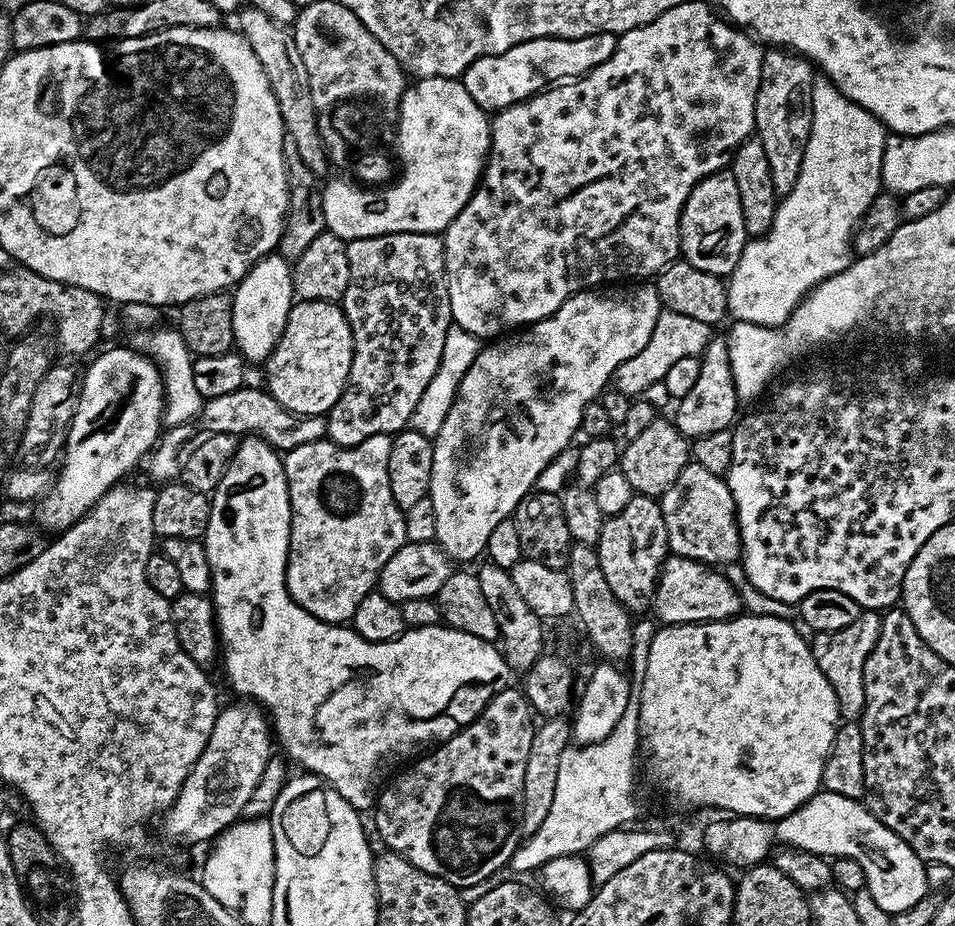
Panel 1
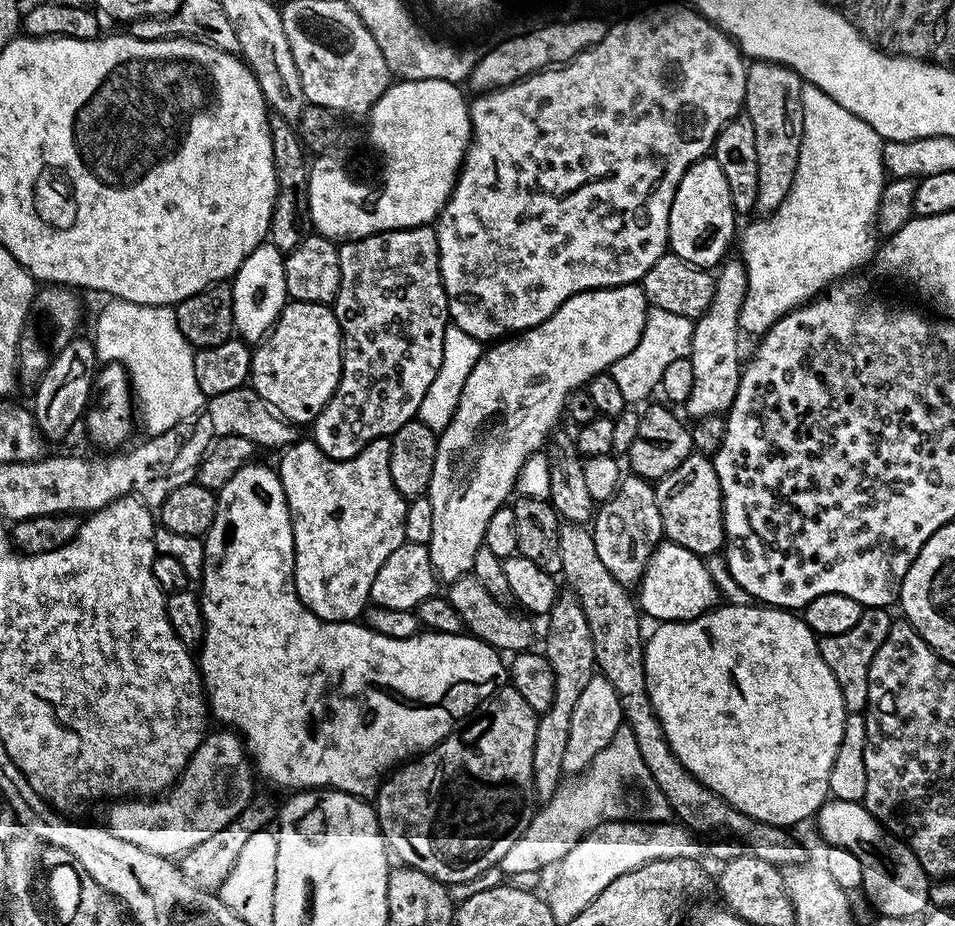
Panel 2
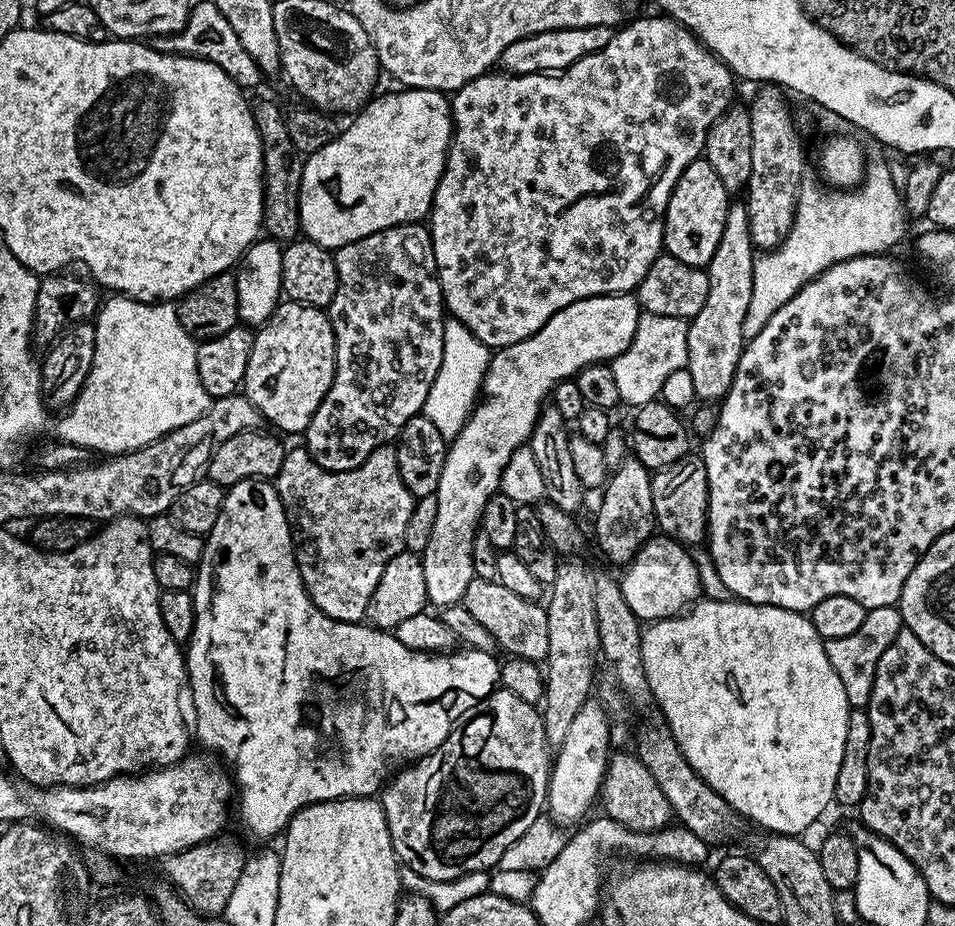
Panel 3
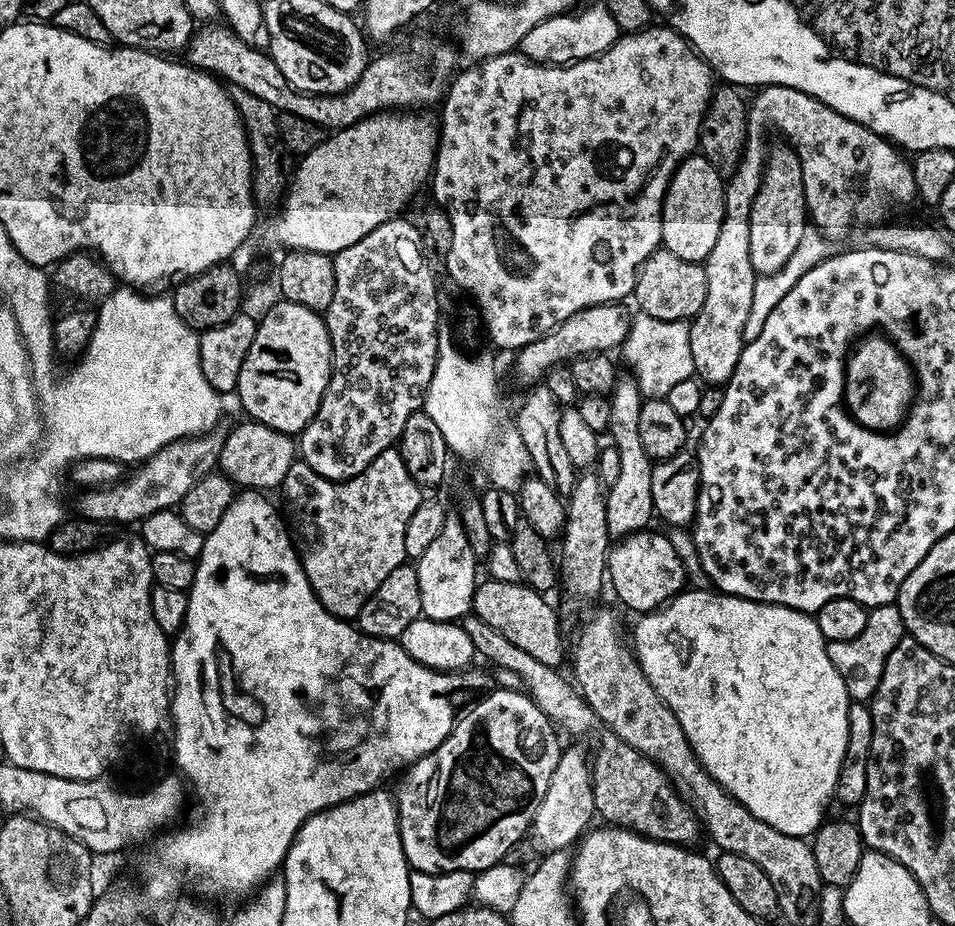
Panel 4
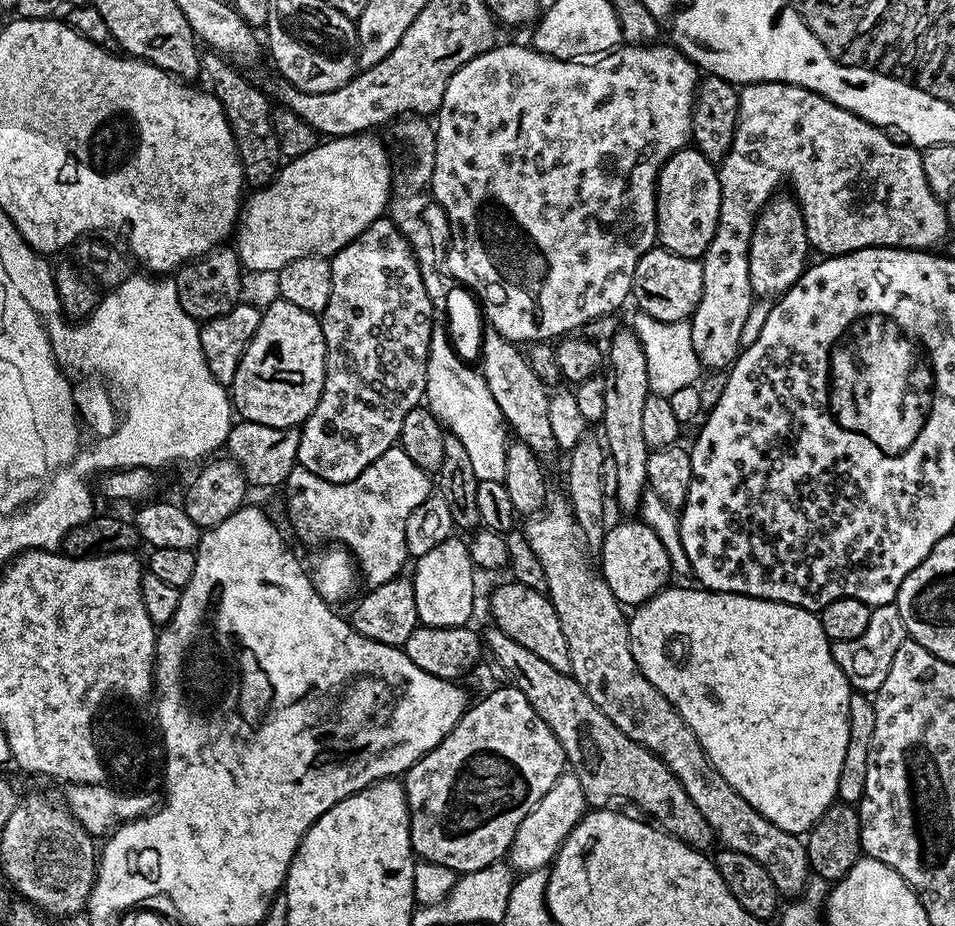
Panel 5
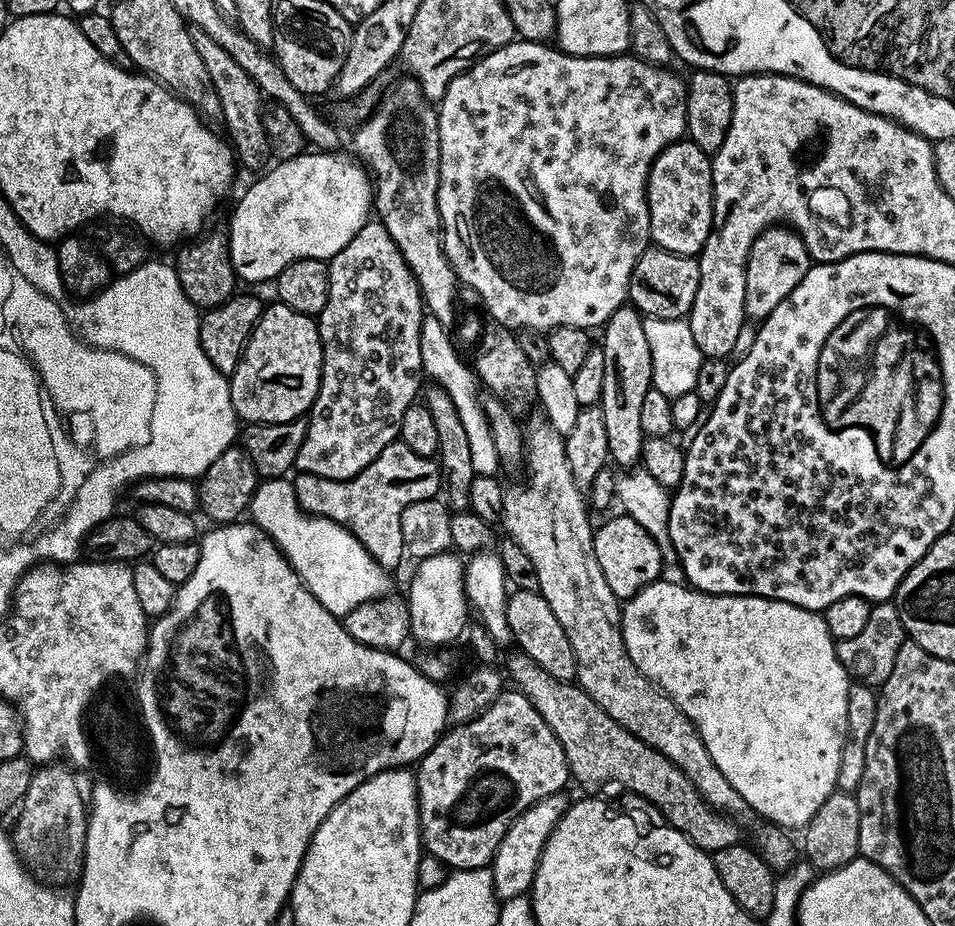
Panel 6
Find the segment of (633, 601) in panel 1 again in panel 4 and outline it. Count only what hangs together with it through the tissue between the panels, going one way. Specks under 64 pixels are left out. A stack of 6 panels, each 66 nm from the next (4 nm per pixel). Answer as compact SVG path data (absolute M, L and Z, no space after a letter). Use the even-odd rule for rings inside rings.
M628 374L616 377L616 385L610 397L610 422L608 432L610 442L618 450L618 458L622 458L620 473L614 486L606 489L606 522L608 535L612 538L633 536L635 532L643 532L654 520L652 495L650 494L650 478L652 477L653 460L642 450L642 438L638 435L638 410L642 403L640 387Z

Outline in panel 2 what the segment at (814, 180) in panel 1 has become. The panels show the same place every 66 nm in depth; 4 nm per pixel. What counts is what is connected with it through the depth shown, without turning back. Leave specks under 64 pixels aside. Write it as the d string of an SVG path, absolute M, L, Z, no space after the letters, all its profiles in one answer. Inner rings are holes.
M808 86L802 100L804 129L802 150L798 154L798 170L788 197L782 206L767 219L766 224L752 224L743 229L739 241L748 279L746 298L740 307L740 331L759 338L772 329L788 312L807 304L817 294L847 277L855 268L860 268L868 259L873 259L878 248L878 236L874 231L880 199L886 183L884 146L882 139L870 126L862 122L858 114L850 114L846 106L838 106L830 94Z

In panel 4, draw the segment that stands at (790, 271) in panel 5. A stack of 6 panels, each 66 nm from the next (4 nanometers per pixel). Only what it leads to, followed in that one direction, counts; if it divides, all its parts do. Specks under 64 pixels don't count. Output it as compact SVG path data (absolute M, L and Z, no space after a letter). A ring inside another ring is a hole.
M791 147L776 148L767 153L764 162L762 182L758 186L758 194L754 194L754 202L750 206L750 262L753 270L761 276L769 276L786 262L790 262L790 254L798 250L798 242L802 242L802 234L809 231L810 217L806 198L804 197L804 179L802 166Z

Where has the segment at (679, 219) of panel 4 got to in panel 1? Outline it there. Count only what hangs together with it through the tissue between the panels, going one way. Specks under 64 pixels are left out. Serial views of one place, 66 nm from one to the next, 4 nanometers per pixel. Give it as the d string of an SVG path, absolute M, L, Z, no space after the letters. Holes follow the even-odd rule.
M731 171L715 172L693 186L680 215L680 250L690 266L727 278L738 266L749 239L746 222L742 222L742 202L738 202L738 182L734 182Z

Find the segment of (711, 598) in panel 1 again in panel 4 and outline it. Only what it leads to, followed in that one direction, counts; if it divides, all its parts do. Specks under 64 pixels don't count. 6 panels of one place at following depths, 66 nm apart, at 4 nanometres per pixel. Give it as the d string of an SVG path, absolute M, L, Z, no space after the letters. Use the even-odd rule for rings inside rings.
M645 530L635 532L633 536L623 537L611 545L608 554L607 579L610 588L616 591L616 596L628 608L633 608L636 614L654 612L663 608L674 596L685 591L686 581L683 563L669 537L663 532Z

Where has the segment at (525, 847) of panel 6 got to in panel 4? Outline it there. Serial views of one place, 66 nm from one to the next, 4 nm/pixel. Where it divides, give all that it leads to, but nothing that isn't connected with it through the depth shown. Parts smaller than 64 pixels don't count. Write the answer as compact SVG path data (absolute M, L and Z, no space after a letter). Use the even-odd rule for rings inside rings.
M565 747L558 758L558 766L554 766L546 798L542 798L532 820L531 839L536 839L537 846L544 848L545 853L571 849L589 831L592 816L594 820L596 815L589 753L587 756L580 748Z

